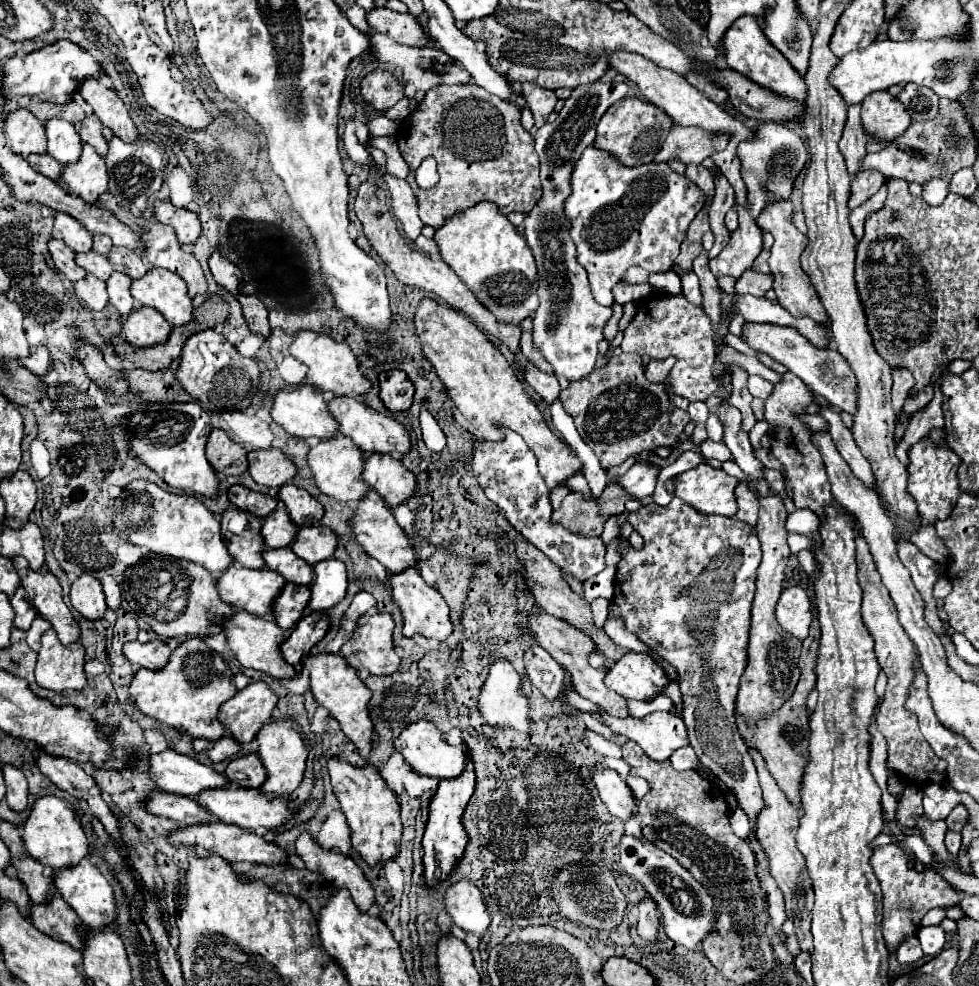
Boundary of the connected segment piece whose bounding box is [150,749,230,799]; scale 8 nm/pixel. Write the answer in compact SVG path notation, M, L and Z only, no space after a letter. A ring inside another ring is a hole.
M172 749L150 757L150 773L160 791L180 793L192 799L202 791L220 789L230 783L226 775Z

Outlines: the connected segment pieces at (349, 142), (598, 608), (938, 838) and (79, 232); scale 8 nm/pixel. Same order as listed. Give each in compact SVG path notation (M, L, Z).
M346 121L342 141L344 141L344 147L346 147L346 151L354 163L358 163L358 165L370 163L370 153L364 149L364 145L354 135L354 121Z
M596 597L594 601L592 601L592 613L594 613L594 621L596 621L596 625L604 625L604 621L606 621L606 617L608 617L608 599L604 599L604 597Z
M918 819L918 825L916 825L920 831L922 831L922 839L934 849L936 853L936 859L938 861L948 861L952 863L956 869L956 855L948 853L946 847L944 847L944 835L946 835L946 823L944 821L928 821L928 819Z
M56 213L54 229L60 233L62 241L72 247L76 253L86 253L92 249L92 235L80 225L76 219L68 217L66 213Z

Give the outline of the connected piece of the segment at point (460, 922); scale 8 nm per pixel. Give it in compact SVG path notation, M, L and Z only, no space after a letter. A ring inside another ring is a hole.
M460 881L446 891L446 909L454 923L466 933L478 937L488 933L490 915L482 901L482 893L470 881Z

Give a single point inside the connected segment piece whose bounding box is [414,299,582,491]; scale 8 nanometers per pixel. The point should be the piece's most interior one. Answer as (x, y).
(480, 381)

